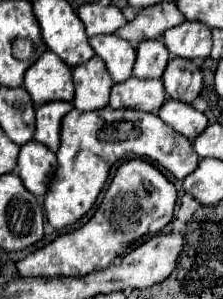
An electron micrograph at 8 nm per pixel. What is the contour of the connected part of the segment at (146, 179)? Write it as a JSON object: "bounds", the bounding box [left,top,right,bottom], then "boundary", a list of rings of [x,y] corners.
{"bounds":[16,161,176,277],"boundary":[[[124,161],[104,193],[102,203],[86,225],[66,235],[58,235],[48,245],[28,253],[16,263],[22,277],[56,277],[56,275],[86,275],[94,269],[108,267],[116,257],[122,257],[138,239],[152,237],[172,221],[176,205],[176,187],[148,161]]]}

